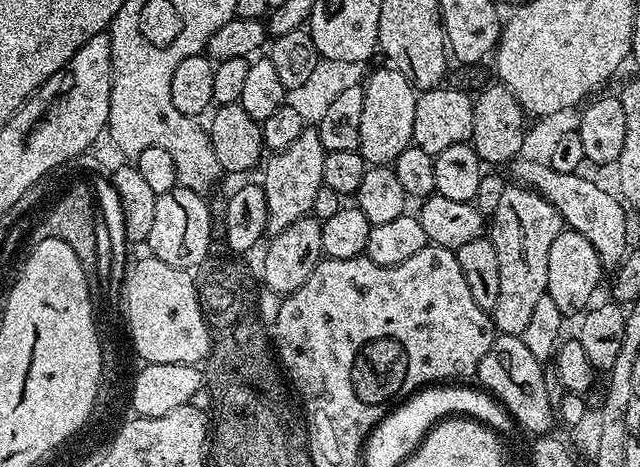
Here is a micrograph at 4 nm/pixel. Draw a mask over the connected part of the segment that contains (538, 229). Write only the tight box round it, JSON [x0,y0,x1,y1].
[489,186,565,336]

